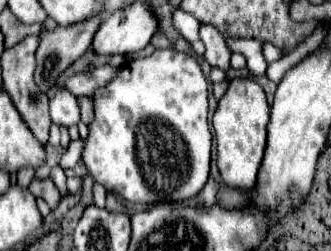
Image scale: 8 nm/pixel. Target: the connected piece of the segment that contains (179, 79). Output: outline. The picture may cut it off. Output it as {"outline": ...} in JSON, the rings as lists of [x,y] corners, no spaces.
{"outline":[[[169,48],[127,62],[113,82],[93,94],[93,100],[95,120],[89,124],[83,162],[95,182],[133,204],[169,204],[193,198],[203,190],[213,140],[207,124],[207,80],[193,56]]]}

